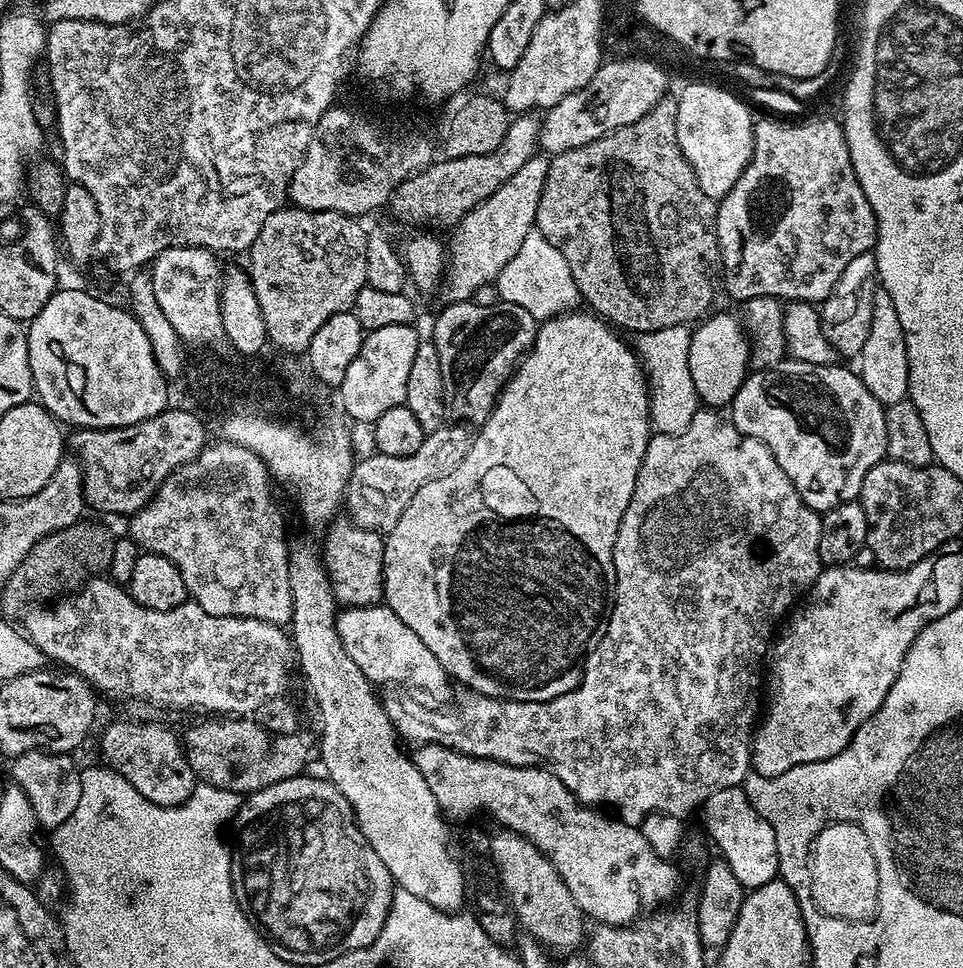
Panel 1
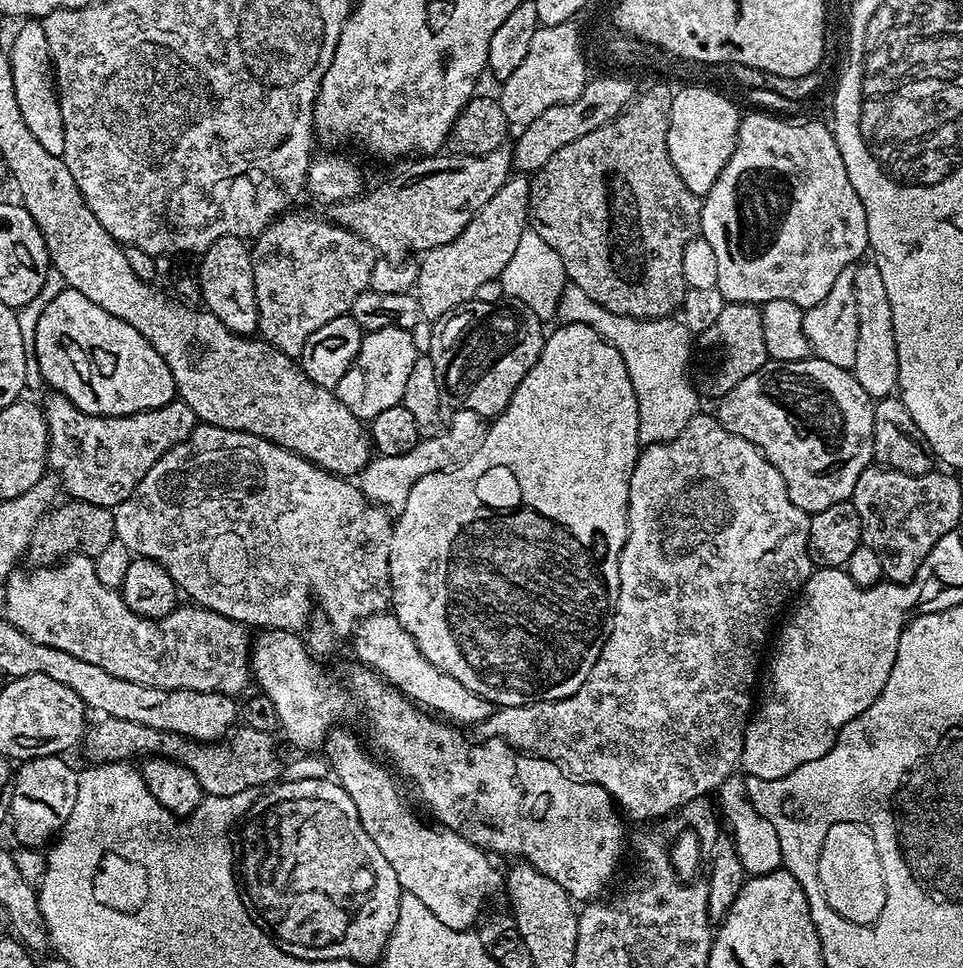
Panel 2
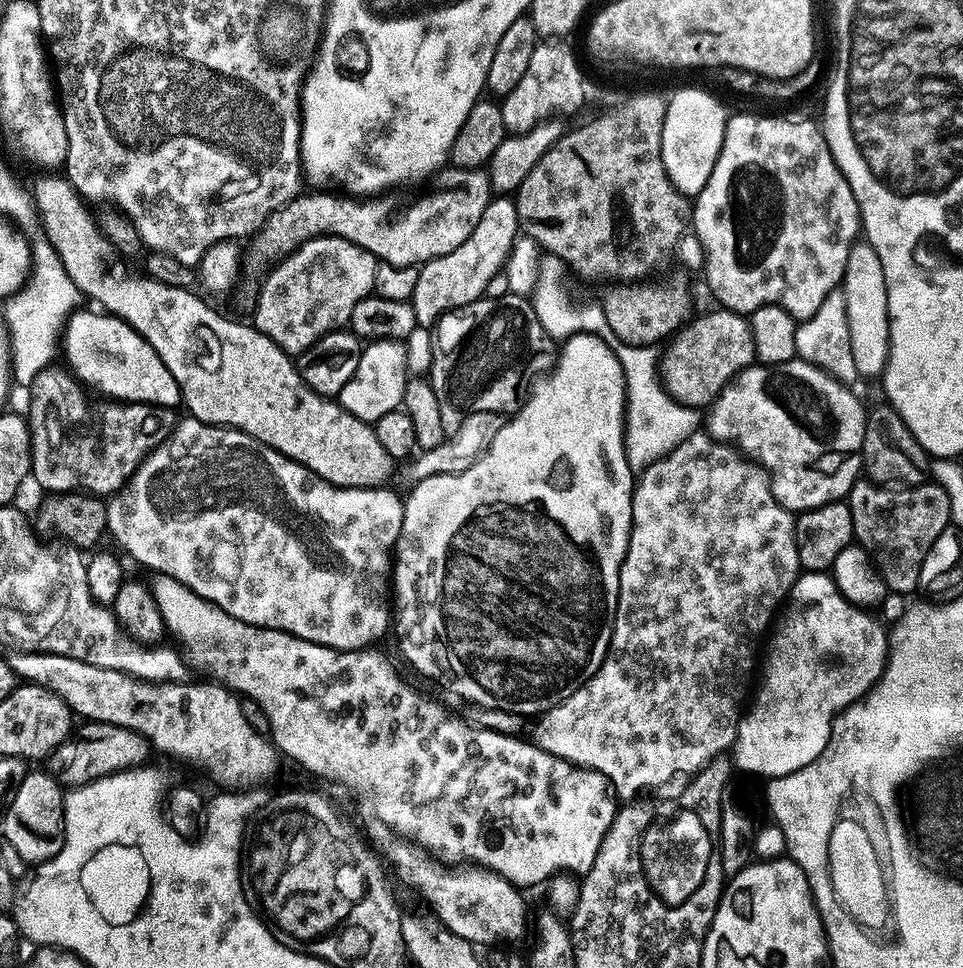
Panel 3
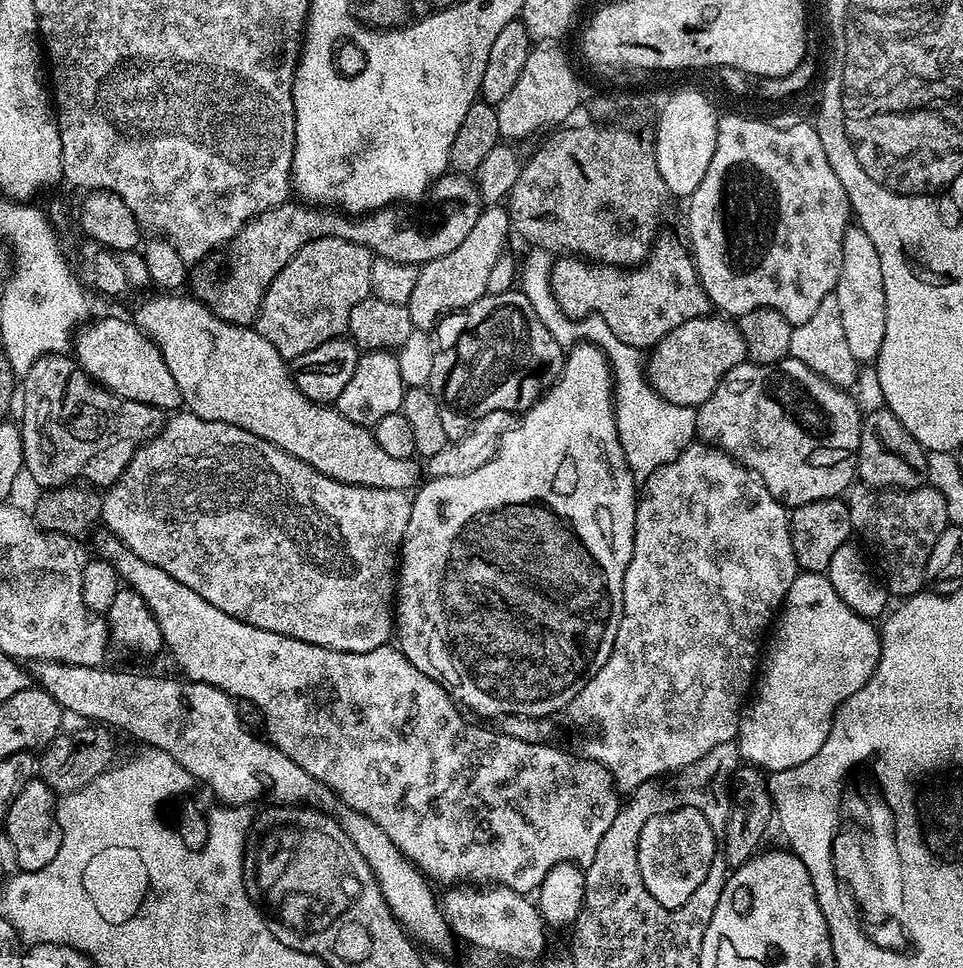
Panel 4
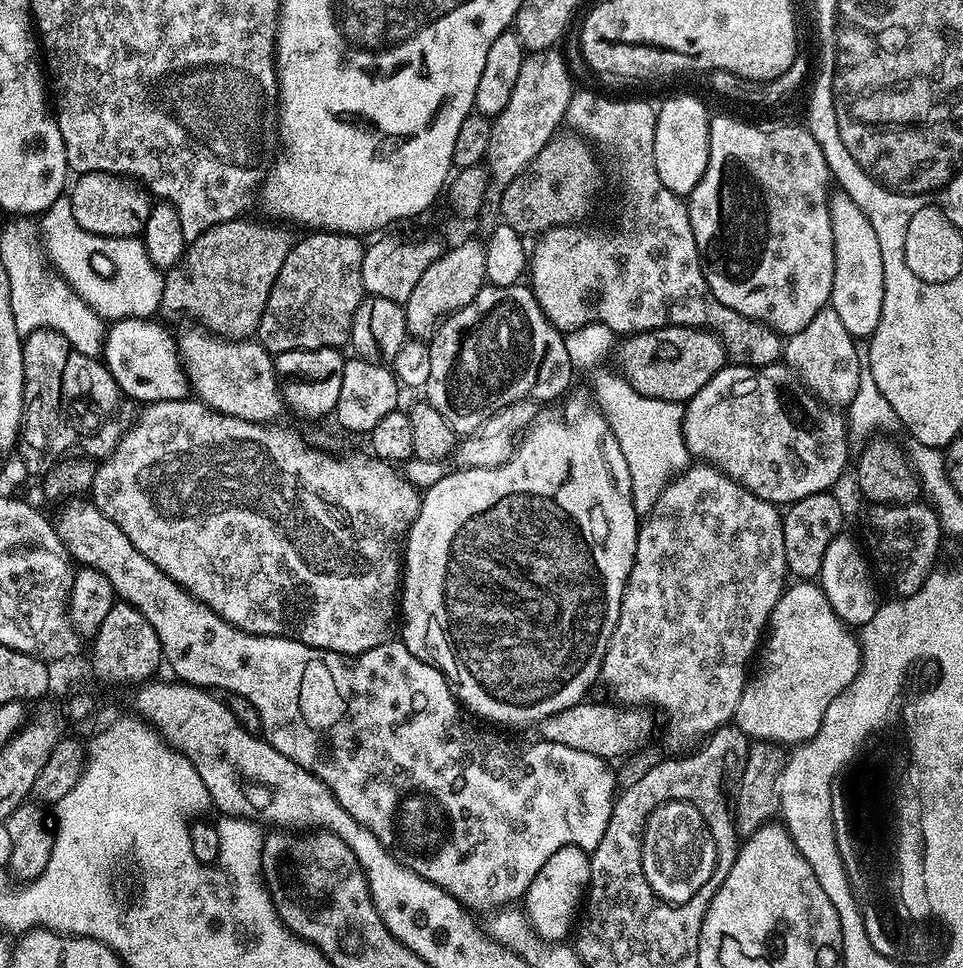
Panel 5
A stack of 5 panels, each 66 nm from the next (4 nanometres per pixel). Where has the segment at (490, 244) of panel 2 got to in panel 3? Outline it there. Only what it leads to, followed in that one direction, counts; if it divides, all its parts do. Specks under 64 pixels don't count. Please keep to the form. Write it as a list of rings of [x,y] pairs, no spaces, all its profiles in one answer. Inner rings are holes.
[[[504,194],[497,195],[488,203],[486,210],[482,210],[478,226],[474,226],[470,238],[466,238],[458,250],[450,250],[450,254],[442,254],[442,258],[419,265],[418,282],[410,301],[417,325],[421,329],[431,329],[445,312],[452,312],[481,299],[486,282],[505,271],[505,264],[520,231],[515,199]]]

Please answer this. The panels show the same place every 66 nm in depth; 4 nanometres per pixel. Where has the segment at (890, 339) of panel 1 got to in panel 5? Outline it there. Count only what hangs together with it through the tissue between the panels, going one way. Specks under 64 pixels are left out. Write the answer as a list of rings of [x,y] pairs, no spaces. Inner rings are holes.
[[[842,190],[829,195],[830,230],[834,230],[834,286],[830,306],[838,318],[842,318],[842,326],[854,338],[871,338],[878,326],[878,318],[882,318],[882,298],[884,297],[884,275],[882,274],[882,250],[878,246],[878,234],[874,234],[874,226],[862,214],[858,202]]]

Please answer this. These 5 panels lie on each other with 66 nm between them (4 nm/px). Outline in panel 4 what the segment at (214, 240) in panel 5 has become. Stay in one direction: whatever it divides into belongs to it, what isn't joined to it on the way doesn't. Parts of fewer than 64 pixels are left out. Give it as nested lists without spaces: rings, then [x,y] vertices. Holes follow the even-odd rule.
[[[445,174],[440,177],[438,181],[438,188],[441,188],[444,192],[456,192],[456,204],[444,204],[441,208],[432,208],[429,212],[420,212],[416,217],[411,220],[406,213],[403,212],[403,207],[400,206],[389,206],[387,208],[377,208],[374,212],[369,212],[367,214],[345,214],[343,211],[337,210],[332,206],[317,206],[315,204],[309,204],[307,202],[285,202],[274,206],[270,210],[266,210],[261,216],[256,217],[255,220],[249,220],[248,223],[242,226],[242,230],[237,233],[236,236],[233,236],[230,241],[230,247],[232,249],[228,252],[228,269],[224,272],[224,277],[221,278],[220,284],[216,284],[208,292],[208,298],[206,297],[206,304],[208,308],[211,309],[213,315],[217,316],[218,319],[225,320],[226,323],[235,324],[235,325],[245,325],[252,326],[255,325],[256,315],[260,313],[260,307],[262,306],[262,298],[266,294],[266,290],[270,286],[270,282],[274,282],[274,278],[282,271],[286,265],[291,262],[294,258],[294,254],[298,250],[302,250],[302,246],[306,246],[310,242],[315,240],[321,240],[327,236],[333,236],[334,238],[342,238],[343,240],[349,240],[354,242],[358,246],[366,246],[371,250],[381,260],[393,260],[394,262],[402,262],[403,264],[415,264],[417,266],[423,266],[429,264],[434,258],[442,258],[442,254],[450,254],[450,250],[455,250],[457,246],[460,245],[466,239],[466,234],[470,234],[470,230],[474,230],[474,222],[478,222],[482,211],[482,201],[480,198],[480,193],[476,186],[475,179],[469,178],[464,174]]]

